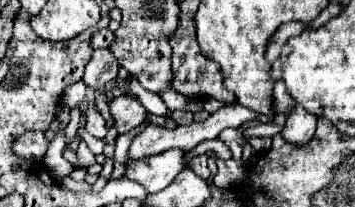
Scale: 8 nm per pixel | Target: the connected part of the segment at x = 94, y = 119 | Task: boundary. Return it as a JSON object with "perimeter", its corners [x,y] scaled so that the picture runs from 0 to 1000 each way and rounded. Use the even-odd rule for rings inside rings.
{"perimeter":[[[248,512],[248,522],[237,531],[237,580],[242,580],[237,618],[242,618],[259,657],[270,657],[270,667],[293,667],[293,657],[299,657],[293,570],[282,560],[282,541],[276,541],[265,512]]]}

